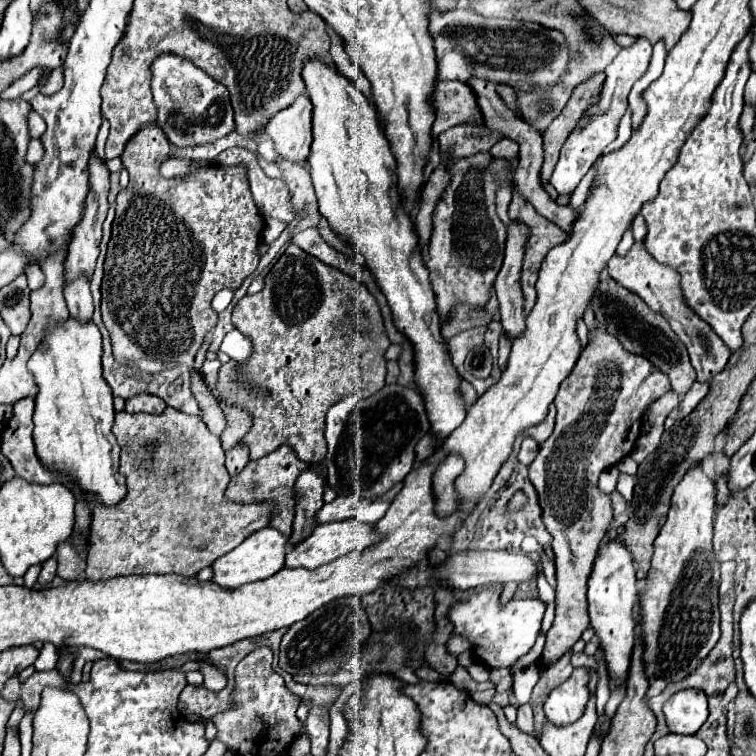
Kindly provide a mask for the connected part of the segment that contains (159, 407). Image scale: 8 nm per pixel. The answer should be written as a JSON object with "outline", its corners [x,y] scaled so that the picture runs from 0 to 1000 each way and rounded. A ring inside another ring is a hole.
{"outline":[[[181,521],[168,529],[168,545],[194,545],[194,548],[210,548],[218,542],[218,532],[200,521]]]}

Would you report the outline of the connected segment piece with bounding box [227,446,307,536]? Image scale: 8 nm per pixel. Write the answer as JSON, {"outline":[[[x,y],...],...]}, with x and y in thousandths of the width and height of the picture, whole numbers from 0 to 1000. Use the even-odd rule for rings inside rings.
{"outline":[[[369,590],[364,598],[329,611],[321,624],[316,624],[313,630],[306,632],[303,646],[300,646],[300,659],[308,664],[321,664],[321,667],[332,667],[332,664],[345,664],[345,661],[361,661],[366,664],[361,683],[358,683],[358,696],[366,698],[369,704],[374,704],[377,709],[385,709],[385,696],[388,696],[388,685],[390,685],[390,635],[396,630],[396,624],[401,624],[406,619],[406,614],[401,608],[396,608],[390,603],[390,595],[385,595],[382,590]]]}

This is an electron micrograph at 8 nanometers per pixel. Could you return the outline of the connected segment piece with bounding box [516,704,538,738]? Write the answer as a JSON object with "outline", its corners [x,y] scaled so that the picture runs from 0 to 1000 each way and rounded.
{"outline":[[[693,931],[690,934],[698,934],[700,938],[696,937],[696,940],[693,940],[690,937],[690,944],[684,944],[683,960],[689,967],[712,976],[712,971],[706,964],[705,939],[700,931]]]}

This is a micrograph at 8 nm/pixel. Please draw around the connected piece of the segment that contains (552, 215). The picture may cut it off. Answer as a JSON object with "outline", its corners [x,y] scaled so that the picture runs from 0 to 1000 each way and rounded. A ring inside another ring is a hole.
{"outline":[[[618,106],[618,114],[623,114],[628,119],[628,130],[634,132],[634,146],[636,146],[644,167],[652,169],[652,172],[660,172],[665,180],[671,180],[671,183],[676,183],[687,190],[687,220],[684,220],[684,228],[681,228],[681,249],[689,254],[689,259],[694,265],[700,265],[708,272],[708,278],[716,286],[721,286],[724,291],[729,291],[731,296],[745,302],[750,310],[755,310],[755,302],[758,302],[761,291],[766,288],[766,280],[758,278],[753,270],[742,272],[742,270],[731,267],[713,241],[713,225],[716,225],[716,217],[718,217],[718,183],[716,183],[716,177],[668,140],[668,135],[655,122],[655,111],[649,111],[644,106]]]}

